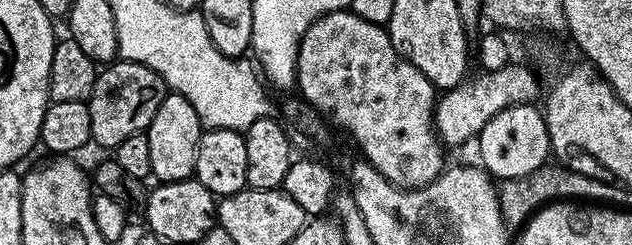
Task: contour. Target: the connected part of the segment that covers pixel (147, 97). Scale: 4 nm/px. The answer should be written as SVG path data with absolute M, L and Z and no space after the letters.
M116 60L104 65L96 73L93 92L86 101L91 121L91 142L113 148L121 144L125 136L144 133L168 93L163 77L143 62Z

